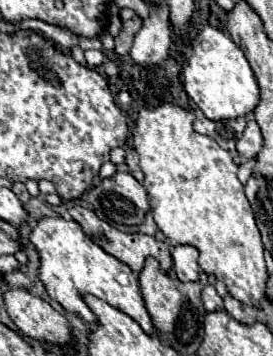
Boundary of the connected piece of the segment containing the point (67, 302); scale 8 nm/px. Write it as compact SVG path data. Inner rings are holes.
M63 217L41 219L31 233L31 243L39 249L39 259L41 259L39 275L41 275L41 281L45 285L47 293L55 301L59 301L69 313L79 315L89 325L97 323L97 315L83 301L83 295L89 293L89 295L95 295L95 297L107 301L109 305L121 309L129 317L133 317L147 335L153 337L157 333L151 323L151 317L145 309L137 275L125 263L121 263L119 259L115 259L113 255L103 251L99 245L95 245L73 219L71 221L67 221Z

